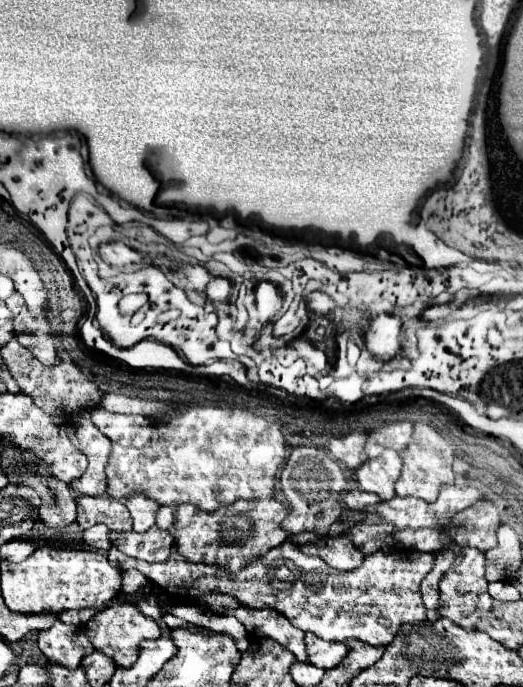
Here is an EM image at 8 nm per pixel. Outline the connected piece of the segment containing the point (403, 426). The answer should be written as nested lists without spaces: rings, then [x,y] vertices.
[[[390,423],[384,425],[368,435],[366,443],[366,455],[368,457],[378,457],[384,449],[396,449],[404,451],[412,439],[412,423]]]

